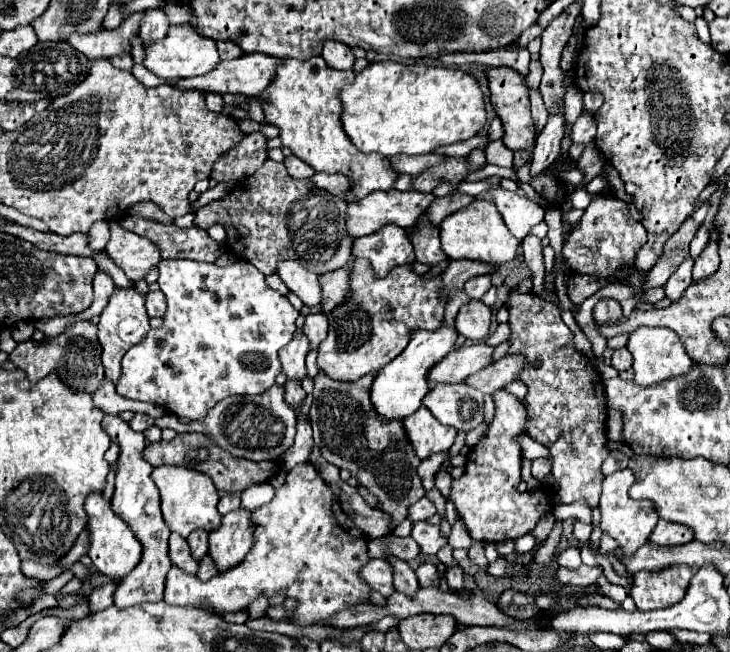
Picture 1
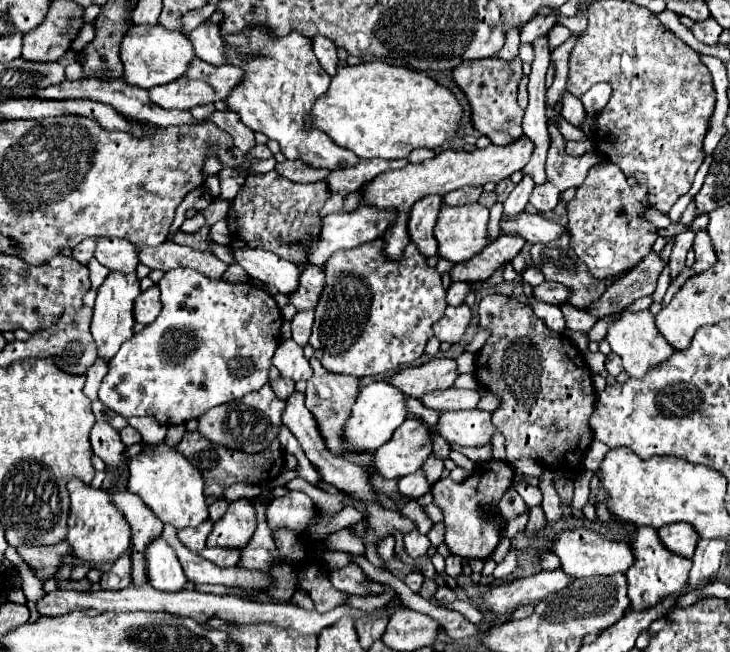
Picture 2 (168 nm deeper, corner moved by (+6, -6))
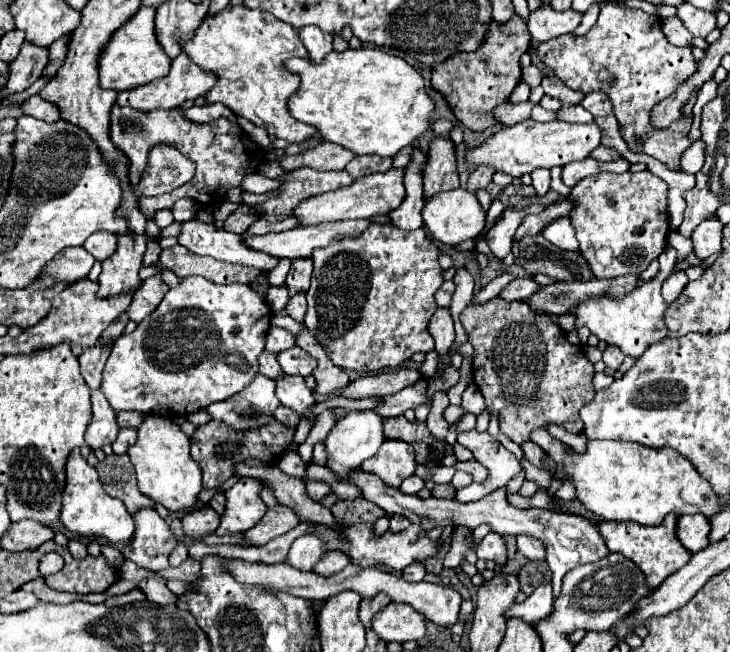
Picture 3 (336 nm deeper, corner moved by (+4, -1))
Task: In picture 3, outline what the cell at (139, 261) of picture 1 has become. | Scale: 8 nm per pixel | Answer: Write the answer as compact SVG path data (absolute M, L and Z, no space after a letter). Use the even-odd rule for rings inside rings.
M93 233L93 235L87 237L83 247L97 261L105 261L113 255L113 251L117 251L117 235L113 235L113 233Z

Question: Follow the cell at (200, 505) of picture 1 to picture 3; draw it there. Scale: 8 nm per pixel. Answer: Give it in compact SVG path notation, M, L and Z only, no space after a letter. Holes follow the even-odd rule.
M147 415L139 425L139 437L133 447L129 447L129 457L137 473L137 487L143 495L161 503L171 513L189 513L201 493L201 467L193 461L189 453L189 437L181 433L179 425L169 417Z

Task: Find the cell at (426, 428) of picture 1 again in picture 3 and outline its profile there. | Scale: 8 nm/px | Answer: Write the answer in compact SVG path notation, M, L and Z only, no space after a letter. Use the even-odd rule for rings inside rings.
M387 439L381 445L381 451L373 455L373 459L361 463L363 471L369 473L373 471L375 475L379 475L379 479L383 479L387 485L393 487L399 487L403 479L413 475L415 467L417 467L415 449L399 439Z

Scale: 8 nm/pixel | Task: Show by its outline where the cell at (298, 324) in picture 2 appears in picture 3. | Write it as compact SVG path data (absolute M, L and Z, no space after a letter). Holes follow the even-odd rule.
M299 293L299 295L291 297L289 303L287 303L287 307L285 307L285 311L287 311L295 321L303 323L303 319L305 319L305 311L307 311L307 299L305 299L305 295Z

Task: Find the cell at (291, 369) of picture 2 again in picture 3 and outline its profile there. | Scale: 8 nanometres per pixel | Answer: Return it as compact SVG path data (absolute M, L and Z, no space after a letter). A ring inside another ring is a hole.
M291 347L287 351L281 351L277 355L277 361L287 375L301 375L301 377L311 375L311 371L317 365L317 361L307 351L301 351L301 347Z

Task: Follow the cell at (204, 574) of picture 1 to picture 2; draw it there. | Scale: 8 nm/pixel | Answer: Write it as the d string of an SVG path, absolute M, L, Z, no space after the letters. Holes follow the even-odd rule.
M203 548L199 552L205 560L211 560L213 564L219 564L219 568L231 568L239 562L241 550L231 550L231 548Z

